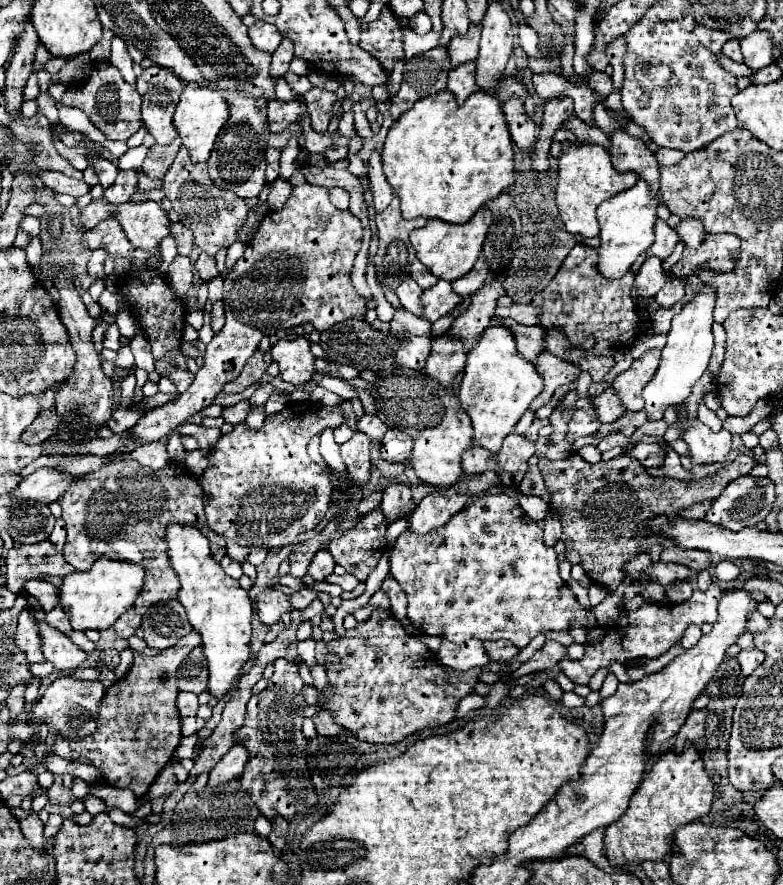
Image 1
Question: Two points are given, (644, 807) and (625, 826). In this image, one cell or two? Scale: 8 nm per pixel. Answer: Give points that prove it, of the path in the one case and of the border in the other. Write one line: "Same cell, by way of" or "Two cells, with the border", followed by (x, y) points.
Same cell, by way of (625, 825)

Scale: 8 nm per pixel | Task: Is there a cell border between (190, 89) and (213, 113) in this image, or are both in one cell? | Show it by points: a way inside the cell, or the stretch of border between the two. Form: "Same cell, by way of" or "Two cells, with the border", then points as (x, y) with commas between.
Same cell, by way of (195, 108)

